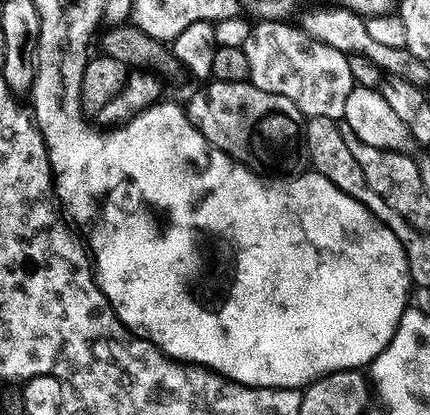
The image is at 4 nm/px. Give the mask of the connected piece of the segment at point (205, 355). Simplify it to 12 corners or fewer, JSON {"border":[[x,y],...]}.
{"border":[[176,104],[30,111],[135,336],[251,388],[364,370],[402,242]]}

